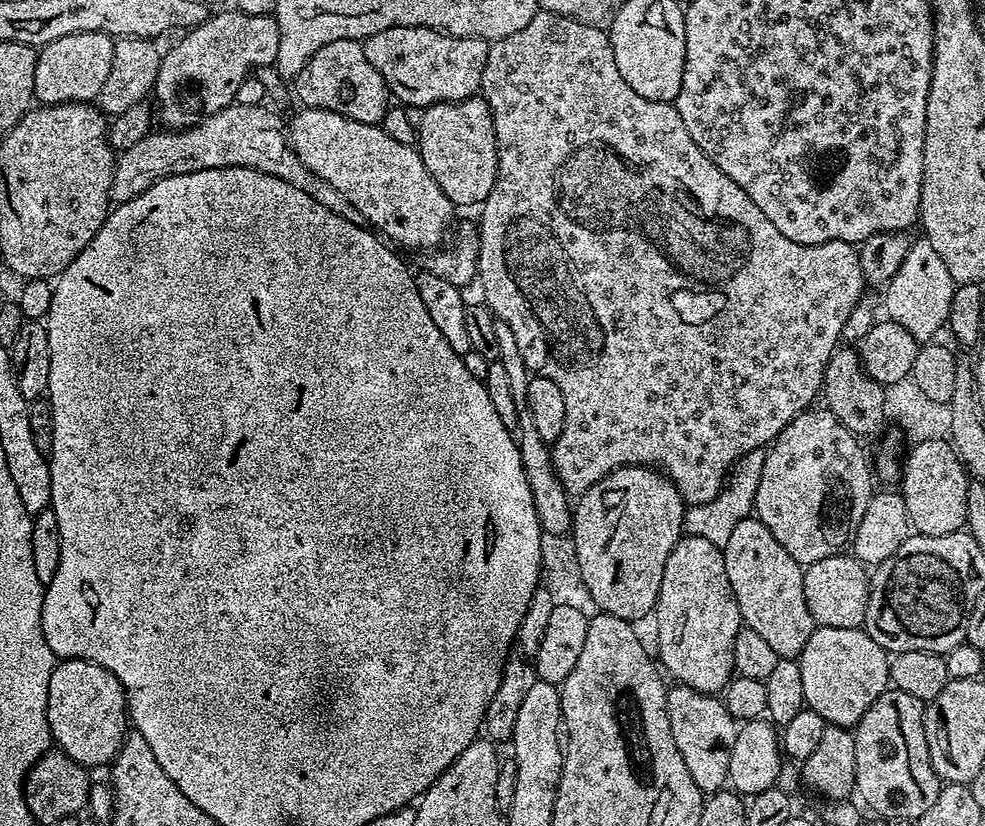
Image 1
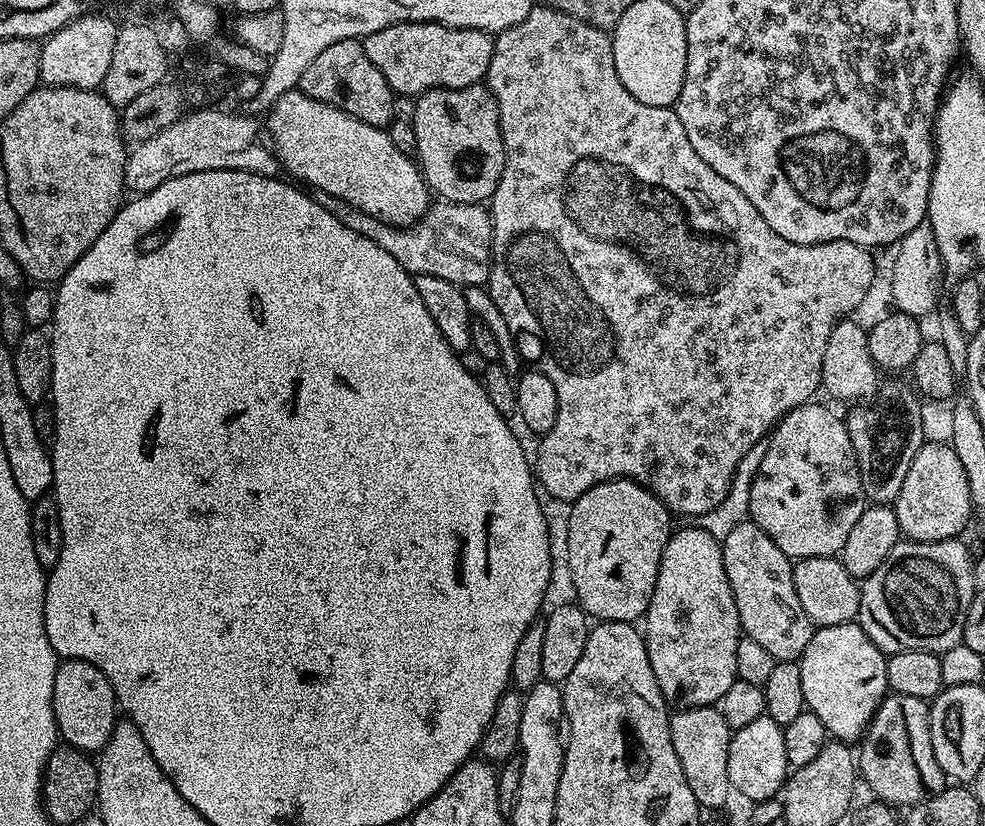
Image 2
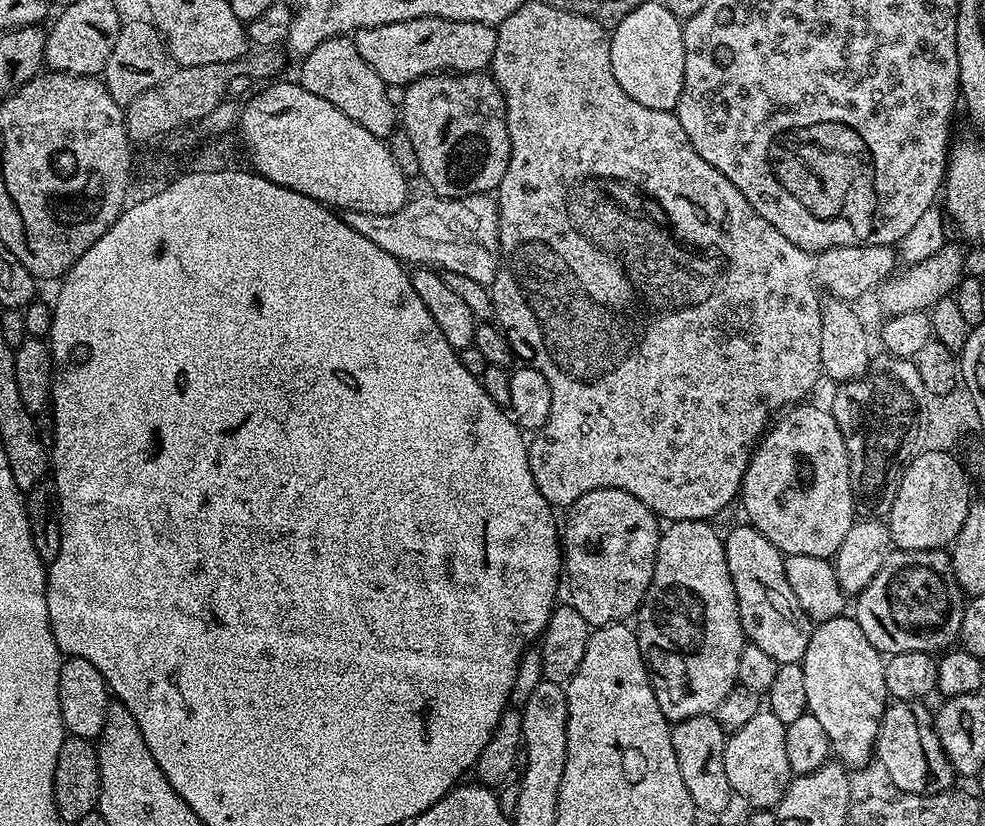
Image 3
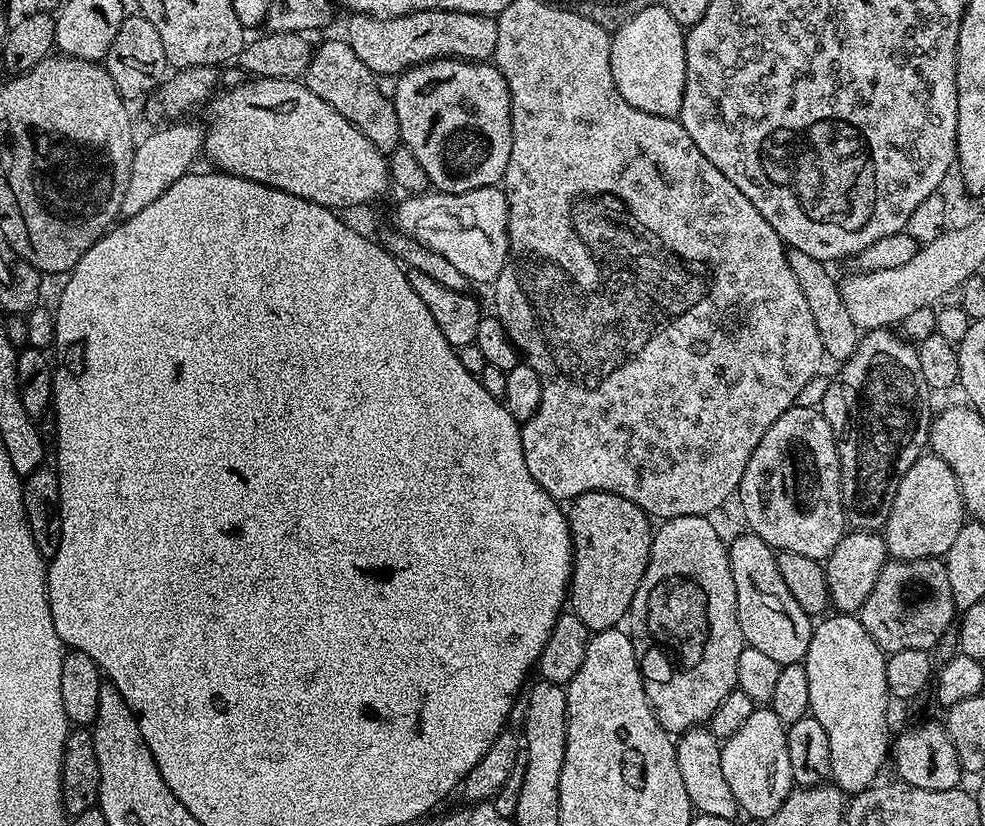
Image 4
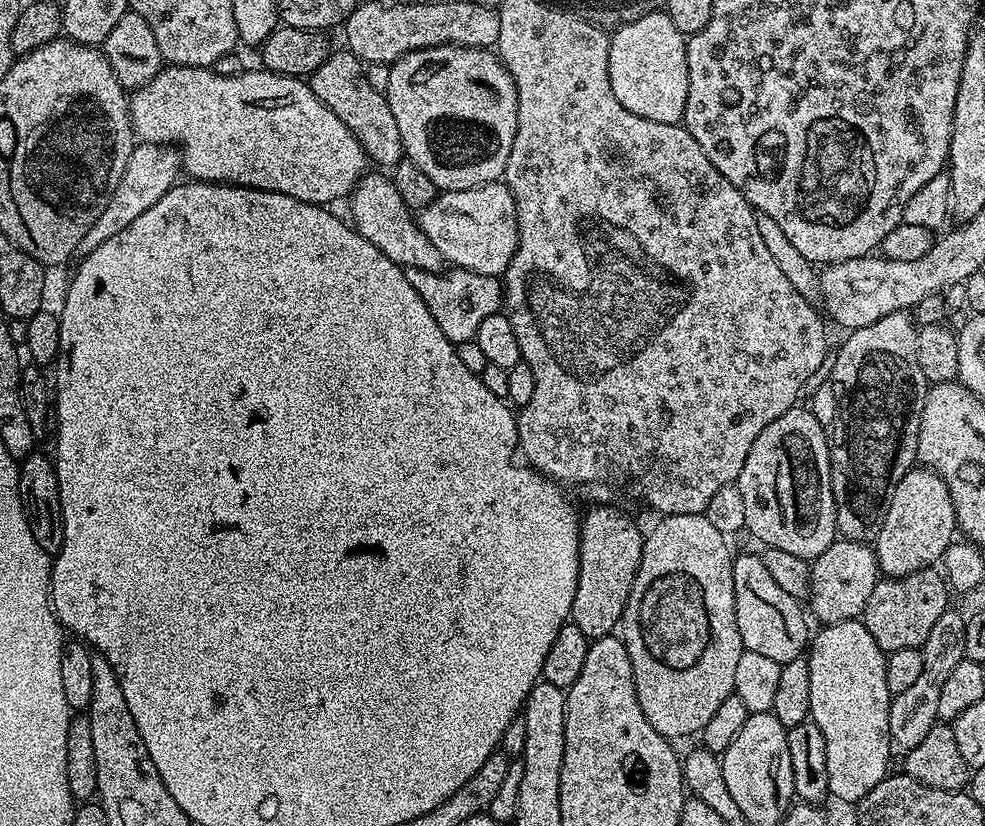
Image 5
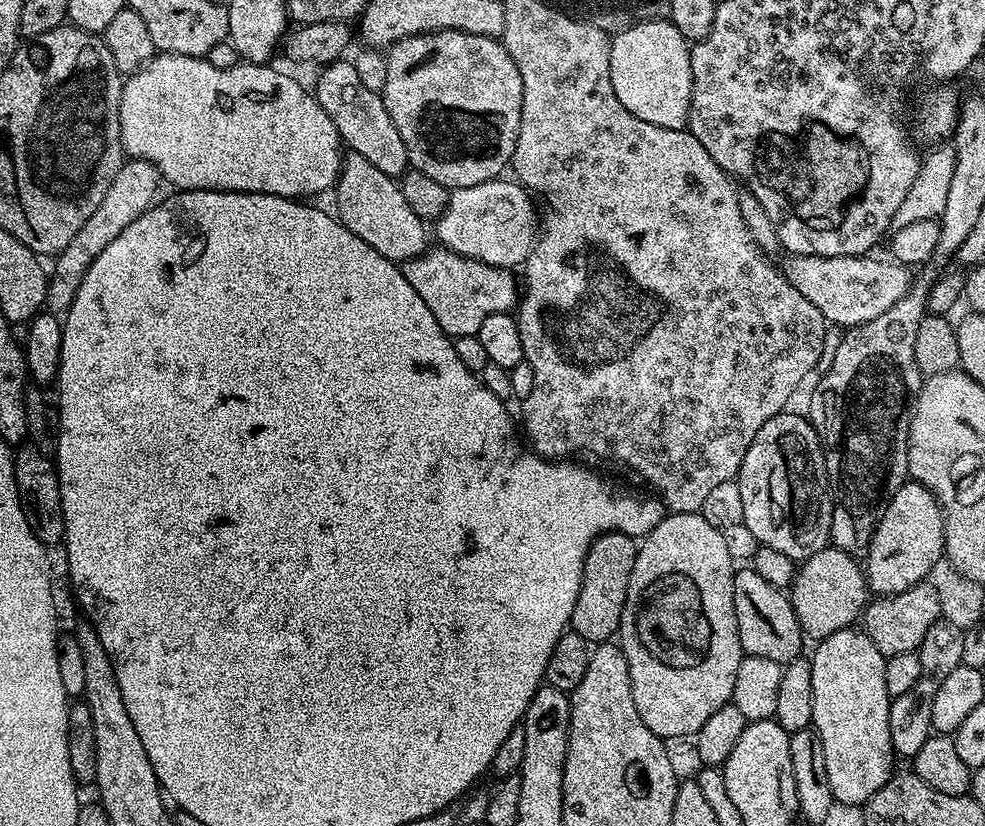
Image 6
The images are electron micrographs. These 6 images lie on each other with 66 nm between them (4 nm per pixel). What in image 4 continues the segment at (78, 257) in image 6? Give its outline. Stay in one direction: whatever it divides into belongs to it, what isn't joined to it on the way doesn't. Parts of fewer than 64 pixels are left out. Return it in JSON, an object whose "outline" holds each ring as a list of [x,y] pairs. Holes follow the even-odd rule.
{"outline":[[[180,120],[159,127],[158,130],[143,138],[137,143],[135,154],[132,156],[130,179],[126,184],[125,197],[122,198],[120,213],[128,219],[150,206],[154,199],[160,197],[163,192],[178,180],[187,175],[196,155],[201,155],[204,149],[205,134],[207,129],[202,123],[196,124]]]}

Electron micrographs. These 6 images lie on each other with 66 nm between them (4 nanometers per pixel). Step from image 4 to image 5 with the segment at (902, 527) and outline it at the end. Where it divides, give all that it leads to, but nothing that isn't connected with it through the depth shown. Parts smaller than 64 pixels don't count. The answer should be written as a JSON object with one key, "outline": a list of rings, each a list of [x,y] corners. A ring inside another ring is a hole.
{"outline":[[[914,466],[892,492],[886,518],[876,534],[877,569],[891,578],[931,568],[953,544],[957,532],[954,504],[946,482],[942,482],[940,475],[931,468]]]}

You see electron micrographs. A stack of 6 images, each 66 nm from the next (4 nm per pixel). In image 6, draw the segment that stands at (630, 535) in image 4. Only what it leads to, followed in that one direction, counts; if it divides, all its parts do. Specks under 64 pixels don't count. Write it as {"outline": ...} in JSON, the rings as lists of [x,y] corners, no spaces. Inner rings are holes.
{"outline":[[[607,532],[592,543],[586,554],[570,628],[587,640],[589,645],[611,641],[620,631],[620,619],[626,606],[626,590],[630,586],[630,570],[634,570],[637,547],[633,537],[621,532]]]}

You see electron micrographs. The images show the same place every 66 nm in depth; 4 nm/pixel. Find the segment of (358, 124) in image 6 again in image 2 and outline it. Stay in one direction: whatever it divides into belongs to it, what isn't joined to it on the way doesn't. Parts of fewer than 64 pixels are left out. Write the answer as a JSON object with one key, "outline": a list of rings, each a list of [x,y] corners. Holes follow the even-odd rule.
{"outline":[[[343,40],[326,46],[302,74],[299,91],[318,102],[327,102],[341,108],[346,114],[358,118],[375,128],[387,129],[392,120],[392,87],[382,78],[382,70],[366,58],[366,50],[360,40]]]}

